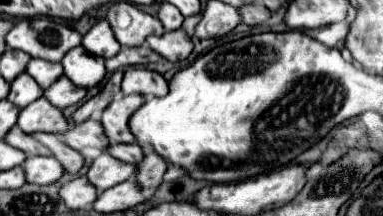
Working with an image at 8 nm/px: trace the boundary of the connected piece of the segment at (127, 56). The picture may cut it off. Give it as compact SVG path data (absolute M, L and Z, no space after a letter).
M139 45L139 47L121 47L121 51L105 61L105 67L109 73L117 69L125 69L131 65L147 65L151 61L157 61L157 53L149 49L149 45Z

